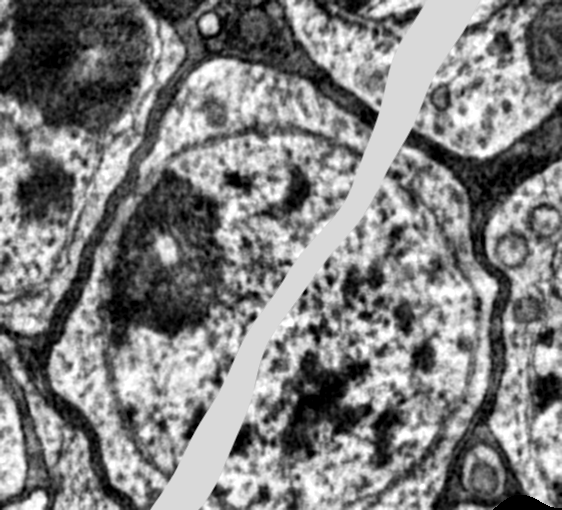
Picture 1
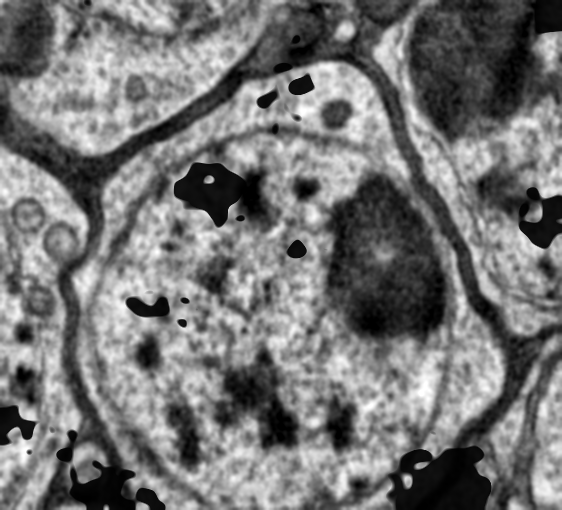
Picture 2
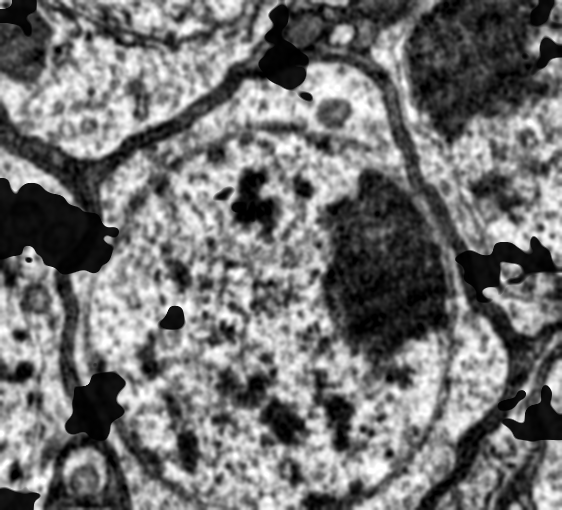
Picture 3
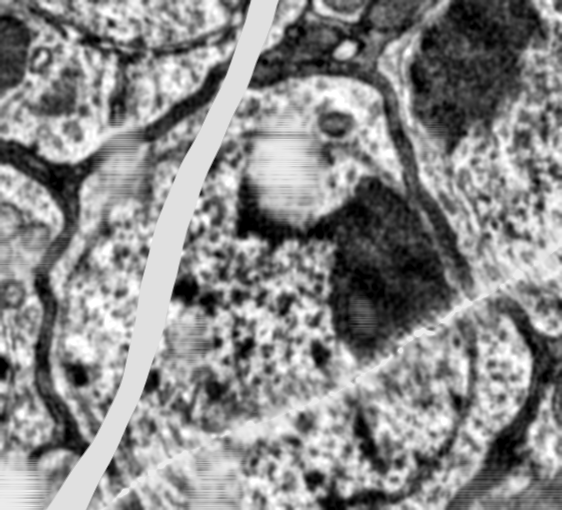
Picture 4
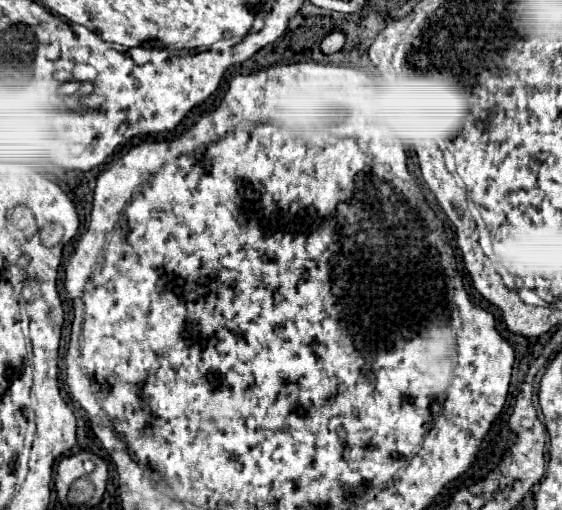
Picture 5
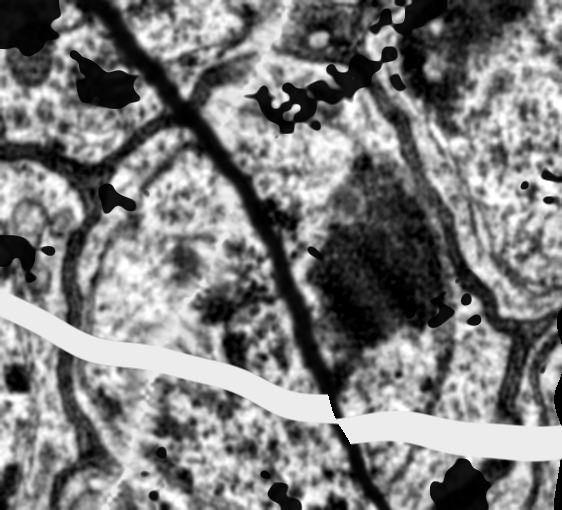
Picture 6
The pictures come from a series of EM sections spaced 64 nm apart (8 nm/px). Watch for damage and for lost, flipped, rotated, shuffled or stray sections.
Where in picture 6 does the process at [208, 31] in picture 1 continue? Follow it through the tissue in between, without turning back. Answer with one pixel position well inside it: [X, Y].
[320, 39]

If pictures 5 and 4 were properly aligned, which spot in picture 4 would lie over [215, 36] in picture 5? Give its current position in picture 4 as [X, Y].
[199, 37]

